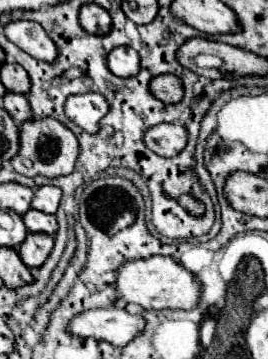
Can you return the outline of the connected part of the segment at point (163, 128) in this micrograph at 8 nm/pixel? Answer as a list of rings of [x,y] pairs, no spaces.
[[[161,123],[145,131],[145,145],[157,155],[175,157],[187,145],[187,129],[179,123]]]

